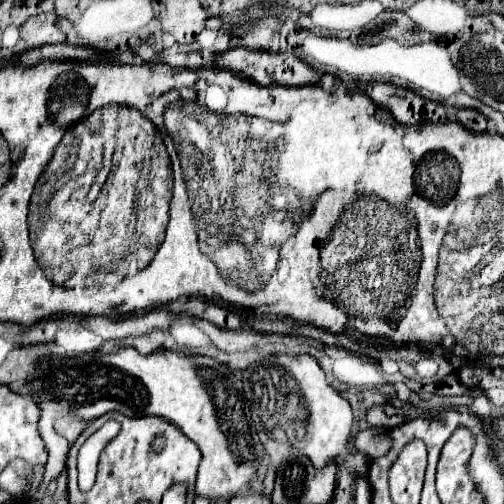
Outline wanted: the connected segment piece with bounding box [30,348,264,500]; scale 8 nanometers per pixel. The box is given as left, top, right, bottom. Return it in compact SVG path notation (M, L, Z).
M136 348L94 356L90 362L48 356L40 360L38 376L34 376L30 386L34 390L34 400L40 404L38 424L48 452L54 420L64 414L78 414L84 420L92 420L116 410L126 416L162 416L196 442L202 452L196 494L202 498L230 500L238 490L250 484L264 458L250 404L244 398L242 380L236 378L228 366L208 356L178 356L172 350L158 350L150 356L142 356Z

